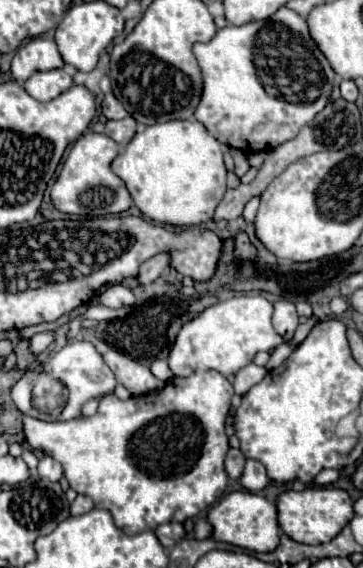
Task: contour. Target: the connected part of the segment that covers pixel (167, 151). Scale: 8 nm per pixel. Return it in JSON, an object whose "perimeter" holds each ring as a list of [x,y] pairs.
{"perimeter":[[[175,120],[147,126],[145,130],[137,132],[135,138],[125,146],[125,150],[113,160],[111,170],[127,184],[127,190],[133,196],[137,208],[151,220],[161,224],[175,224],[175,226],[201,226],[209,218],[213,218],[217,204],[225,194],[225,176],[227,168],[223,164],[223,144],[217,142],[205,126],[195,120]]]}

